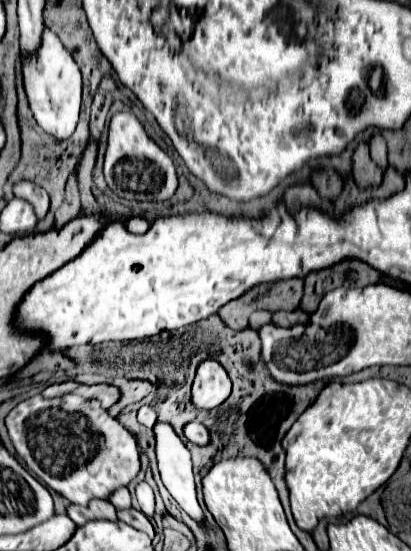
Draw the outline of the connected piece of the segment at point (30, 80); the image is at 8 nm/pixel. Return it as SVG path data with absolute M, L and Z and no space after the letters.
M44 28L40 48L36 52L30 52L22 60L22 76L24 76L24 90L28 96L28 104L36 122L56 140L70 138L74 134L80 114L82 76L72 54L68 54L64 44L60 42L60 38L56 38L56 34L52 34L52 30Z

